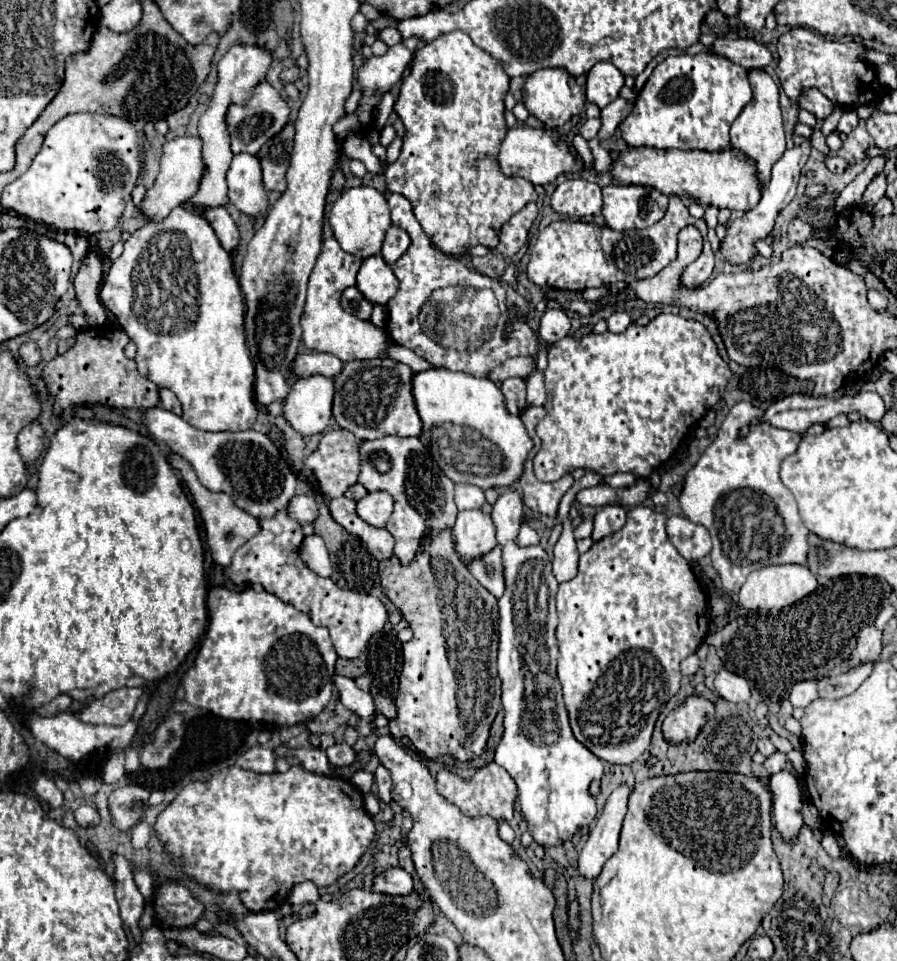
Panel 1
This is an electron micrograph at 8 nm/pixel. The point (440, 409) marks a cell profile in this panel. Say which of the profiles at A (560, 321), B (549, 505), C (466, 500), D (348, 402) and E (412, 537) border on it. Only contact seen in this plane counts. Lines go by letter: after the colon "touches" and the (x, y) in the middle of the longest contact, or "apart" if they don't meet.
A: apart
B: touches (523, 468)
C: touches (471, 483)
D: touches (415, 405)
E: touches (435, 460)

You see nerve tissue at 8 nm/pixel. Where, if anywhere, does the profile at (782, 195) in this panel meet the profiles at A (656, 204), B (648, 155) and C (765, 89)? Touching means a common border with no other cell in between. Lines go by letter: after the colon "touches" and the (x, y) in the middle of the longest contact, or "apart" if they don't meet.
A: apart
B: touches (755, 204)
C: touches (771, 170)

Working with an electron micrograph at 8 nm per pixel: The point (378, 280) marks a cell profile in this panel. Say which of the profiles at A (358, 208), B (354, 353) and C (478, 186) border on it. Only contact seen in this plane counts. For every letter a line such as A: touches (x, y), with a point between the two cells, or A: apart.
A: touches (371, 255)
B: touches (357, 272)
C: apart

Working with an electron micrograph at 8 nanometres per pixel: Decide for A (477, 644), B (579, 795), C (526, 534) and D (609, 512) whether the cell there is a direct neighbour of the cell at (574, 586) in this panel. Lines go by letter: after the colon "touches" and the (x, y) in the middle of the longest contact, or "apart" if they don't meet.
A: apart
B: touches (560, 685)
C: apart
D: touches (614, 531)

